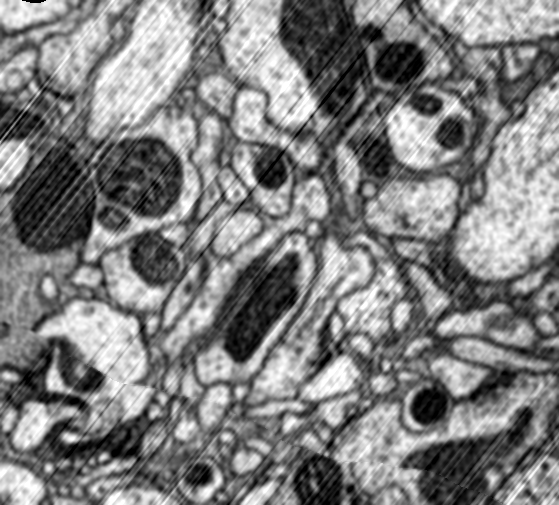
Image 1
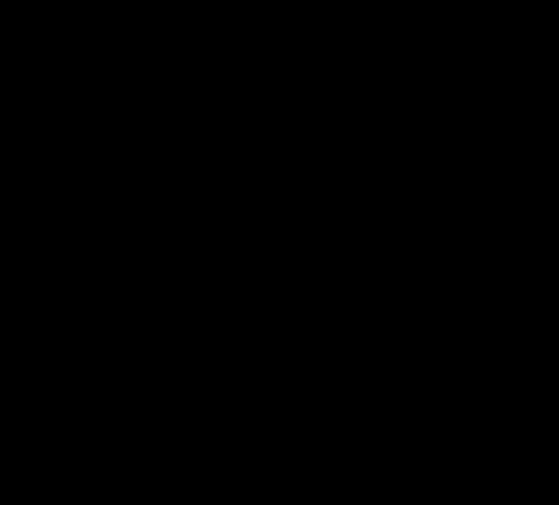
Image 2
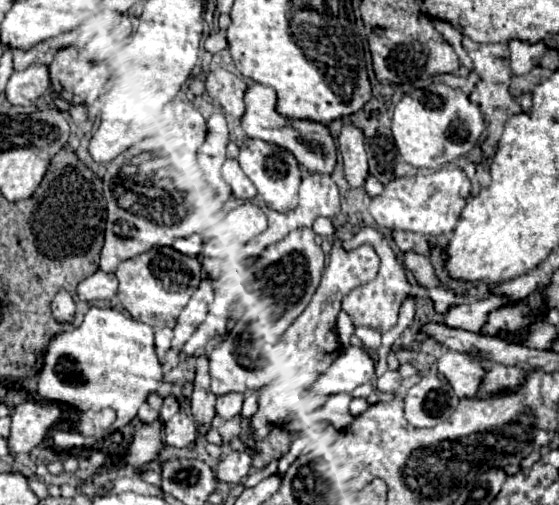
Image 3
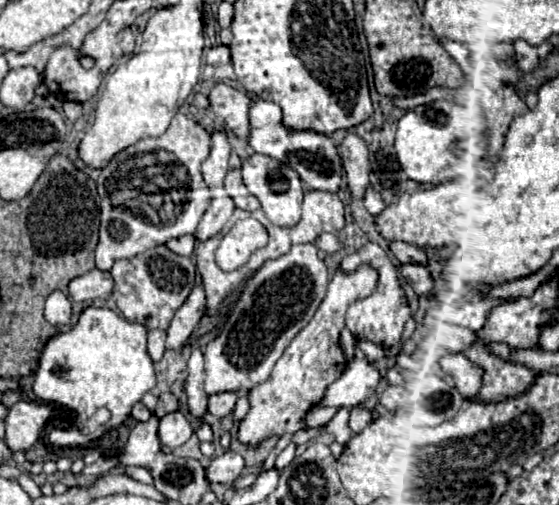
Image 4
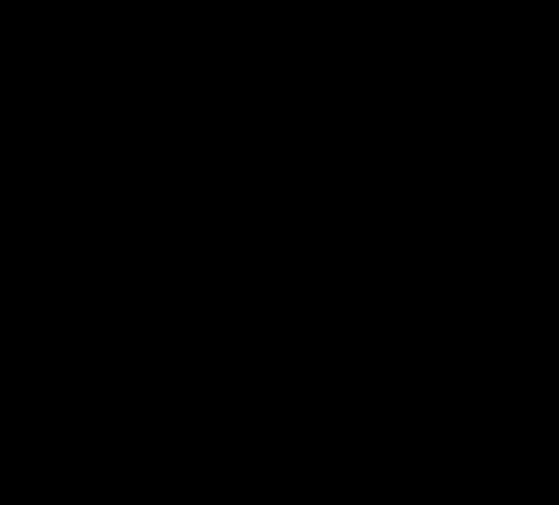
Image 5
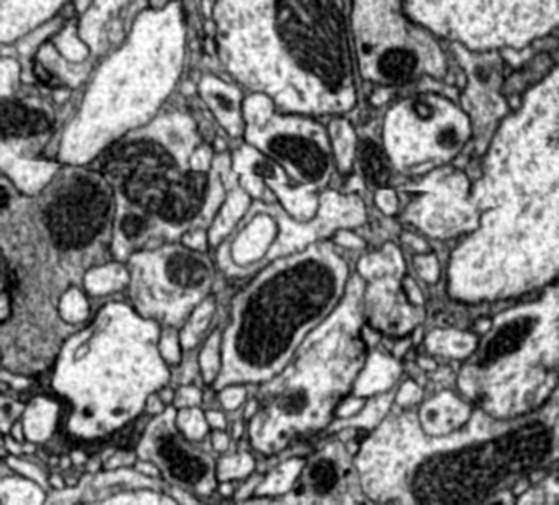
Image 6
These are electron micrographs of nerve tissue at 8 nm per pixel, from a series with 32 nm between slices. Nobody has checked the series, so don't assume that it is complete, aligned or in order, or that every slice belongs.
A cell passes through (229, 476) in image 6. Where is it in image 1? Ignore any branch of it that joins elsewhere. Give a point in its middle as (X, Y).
(245, 460)

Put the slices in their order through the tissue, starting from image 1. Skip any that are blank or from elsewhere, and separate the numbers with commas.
1, 3, 4, 6

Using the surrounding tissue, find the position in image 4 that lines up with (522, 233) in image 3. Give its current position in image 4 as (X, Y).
(527, 234)

